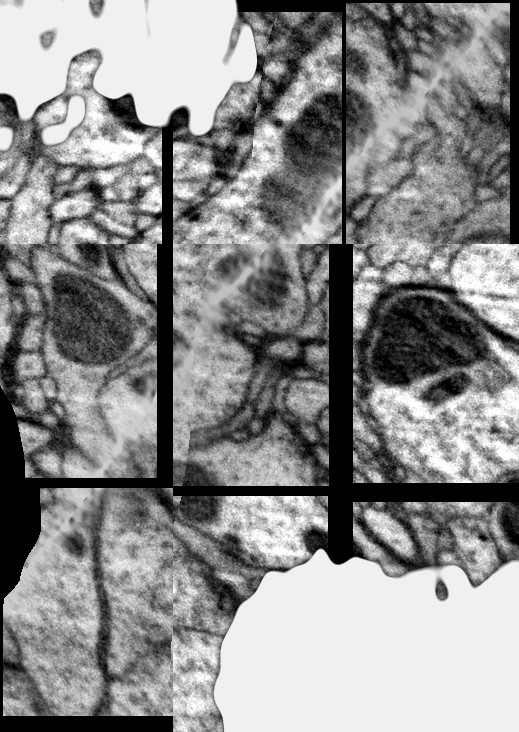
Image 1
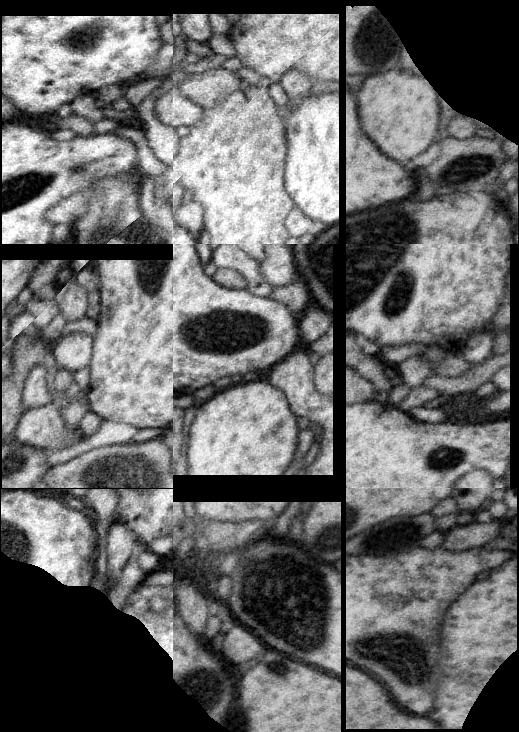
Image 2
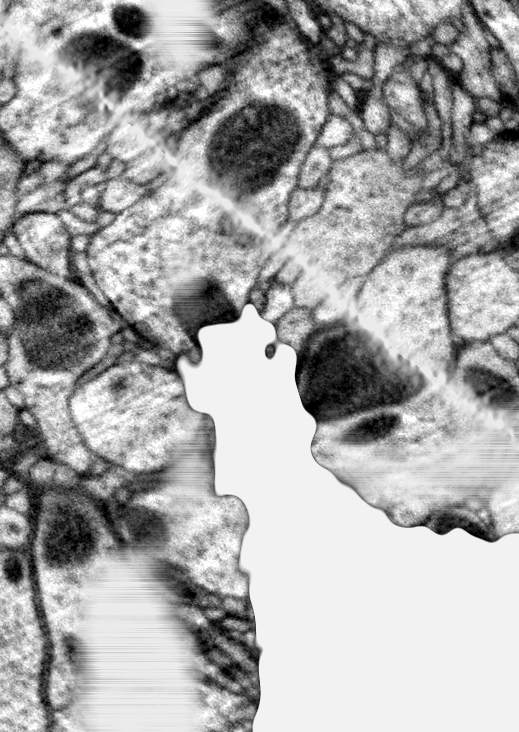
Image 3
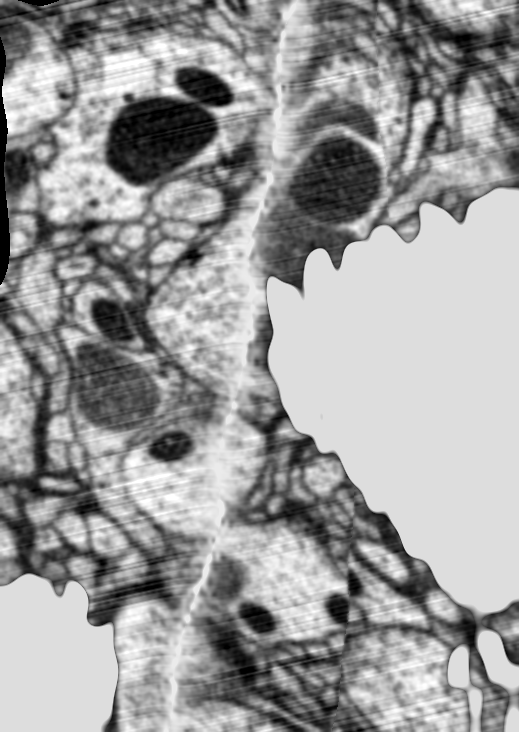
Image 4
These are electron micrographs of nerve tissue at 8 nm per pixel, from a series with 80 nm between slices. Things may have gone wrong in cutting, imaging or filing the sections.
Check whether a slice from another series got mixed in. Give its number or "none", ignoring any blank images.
none

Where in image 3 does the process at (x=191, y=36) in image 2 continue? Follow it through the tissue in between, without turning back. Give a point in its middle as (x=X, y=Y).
(x=475, y=78)

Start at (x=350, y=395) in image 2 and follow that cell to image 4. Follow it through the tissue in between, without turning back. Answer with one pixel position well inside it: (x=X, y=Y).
(x=322, y=476)

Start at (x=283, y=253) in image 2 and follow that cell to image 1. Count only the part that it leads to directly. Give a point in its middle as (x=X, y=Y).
(x=365, y=293)

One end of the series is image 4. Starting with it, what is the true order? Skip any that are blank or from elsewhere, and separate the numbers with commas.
4, 1, 3, 2

